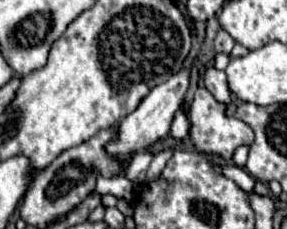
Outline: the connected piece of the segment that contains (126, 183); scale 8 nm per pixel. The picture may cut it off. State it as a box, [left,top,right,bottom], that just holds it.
[94,173,135,202]

